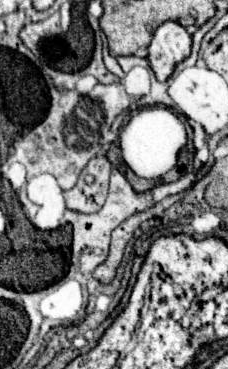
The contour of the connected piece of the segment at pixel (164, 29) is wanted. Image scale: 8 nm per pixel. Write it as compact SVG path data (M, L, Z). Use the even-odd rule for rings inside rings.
M164 22L156 28L146 58L160 82L166 82L174 66L190 54L190 44L190 34L178 22Z

